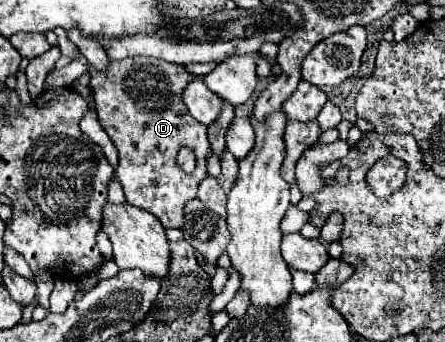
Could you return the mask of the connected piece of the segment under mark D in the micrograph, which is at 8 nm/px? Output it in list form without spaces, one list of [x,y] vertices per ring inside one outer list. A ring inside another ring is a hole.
[[[128,57],[122,61],[110,61],[110,69],[106,73],[96,71],[94,67],[90,67],[88,71],[92,73],[90,87],[94,91],[94,101],[96,101],[100,123],[118,149],[116,179],[124,187],[126,201],[134,207],[146,209],[152,215],[156,215],[166,229],[182,227],[184,225],[184,203],[196,197],[198,183],[206,177],[206,153],[212,151],[208,137],[206,137],[206,125],[196,121],[188,113],[186,105],[182,103],[182,89],[194,77],[186,73],[184,65],[154,61],[150,57]],[[182,147],[190,147],[196,153],[194,173],[184,173],[176,163],[178,151]]]

